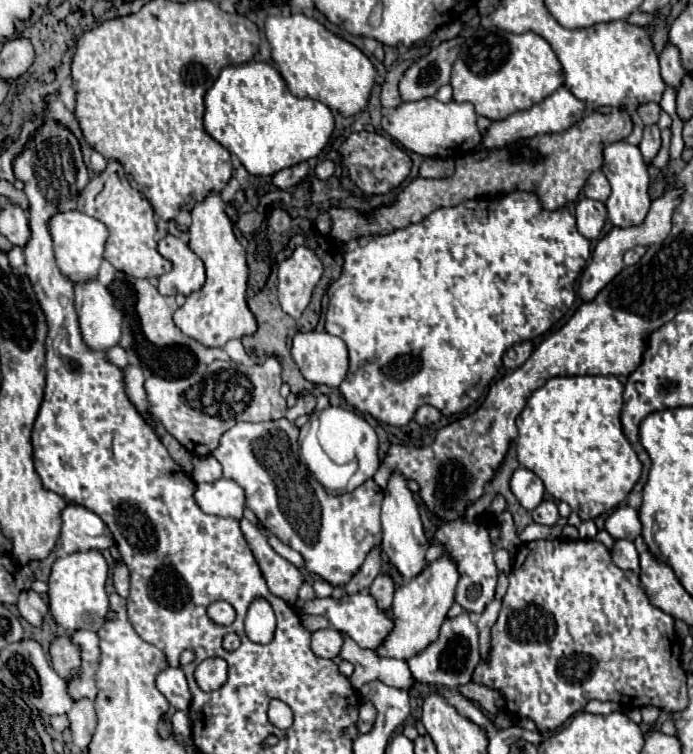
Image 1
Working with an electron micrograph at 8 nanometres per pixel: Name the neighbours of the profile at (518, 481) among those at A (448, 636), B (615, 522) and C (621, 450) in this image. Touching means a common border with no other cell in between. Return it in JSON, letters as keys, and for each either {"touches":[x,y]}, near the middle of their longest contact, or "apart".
{"A":"apart","B":"apart","C":{"touches":[535,475]}}

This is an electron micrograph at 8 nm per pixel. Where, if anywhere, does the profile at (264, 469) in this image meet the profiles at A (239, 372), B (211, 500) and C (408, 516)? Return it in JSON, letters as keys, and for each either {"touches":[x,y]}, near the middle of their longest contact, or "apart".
{"A":{"touches":[244,421]},"B":{"touches":[239,485]},"C":{"touches":[380,517]}}

